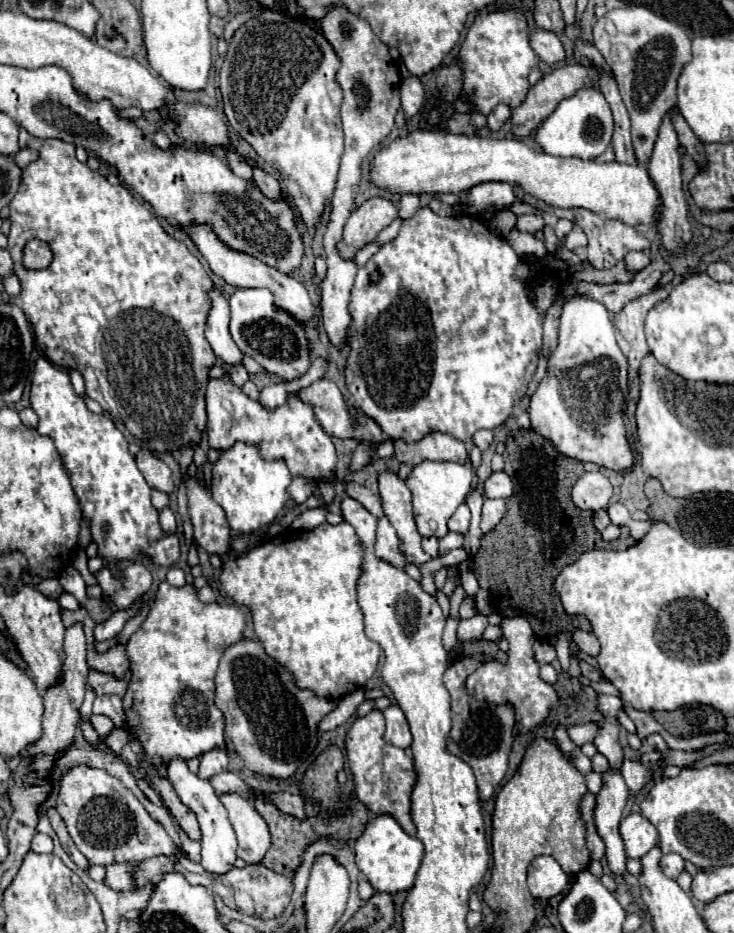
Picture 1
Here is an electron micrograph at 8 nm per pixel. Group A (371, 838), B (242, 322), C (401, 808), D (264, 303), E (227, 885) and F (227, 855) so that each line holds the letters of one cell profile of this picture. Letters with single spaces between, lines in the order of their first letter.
A
B D
C
E
F

